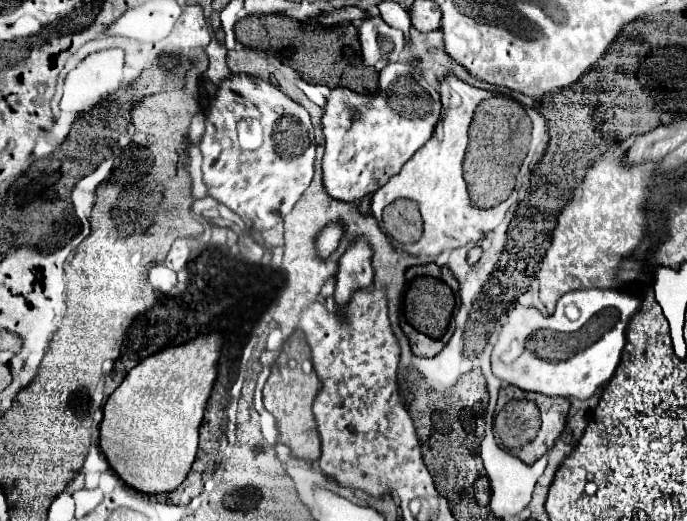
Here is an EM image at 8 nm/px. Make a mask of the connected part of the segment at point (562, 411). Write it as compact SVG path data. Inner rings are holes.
M506 387L506 389L502 389L502 393L498 397L498 405L504 405L514 397L534 401L542 413L542 427L540 427L536 439L526 443L520 449L510 449L510 453L516 455L518 459L522 459L524 463L534 463L554 445L554 441L562 433L562 429L566 425L566 413L568 413L570 403L566 397L548 397L542 393L522 391L518 387Z

